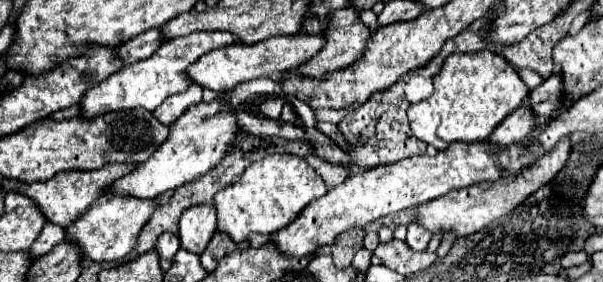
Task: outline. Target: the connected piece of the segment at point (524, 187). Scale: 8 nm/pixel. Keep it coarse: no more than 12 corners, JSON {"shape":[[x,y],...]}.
{"shape":[[559,141],[531,169],[421,205],[415,221],[457,237],[481,231],[551,183],[569,157]]}

